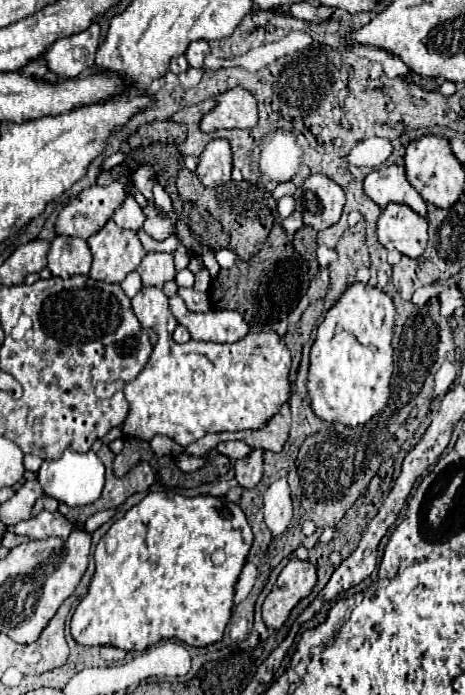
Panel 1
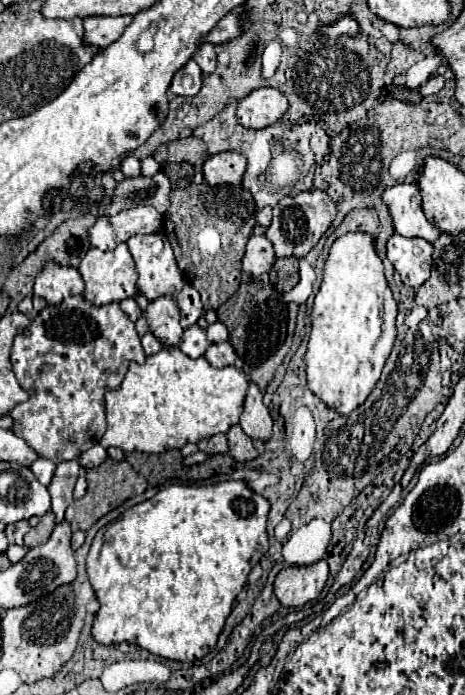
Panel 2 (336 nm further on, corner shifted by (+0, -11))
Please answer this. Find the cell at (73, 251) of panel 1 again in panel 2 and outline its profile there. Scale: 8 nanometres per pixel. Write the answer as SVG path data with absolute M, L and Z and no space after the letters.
M47 263L35 277L35 295L47 303L59 303L69 295L83 293L83 277L75 267L63 267L61 263Z

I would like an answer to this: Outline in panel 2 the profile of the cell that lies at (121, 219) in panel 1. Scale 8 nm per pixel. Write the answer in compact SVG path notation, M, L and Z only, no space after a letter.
M161 233L133 235L127 245L139 273L137 287L147 299L157 299L159 295L177 297L185 285L185 275L175 263L167 237Z

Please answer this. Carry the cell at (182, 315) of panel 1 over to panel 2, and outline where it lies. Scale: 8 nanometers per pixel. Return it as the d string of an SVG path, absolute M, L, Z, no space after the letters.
M229 341L211 343L211 347L207 349L205 357L207 357L207 361L209 361L213 367L227 367L227 365L233 365L235 359L237 359L235 349L231 347Z

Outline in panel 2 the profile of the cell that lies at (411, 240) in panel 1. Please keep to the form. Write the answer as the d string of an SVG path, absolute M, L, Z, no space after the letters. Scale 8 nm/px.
M393 233L387 241L387 259L407 287L419 287L429 279L431 251L433 247L425 239L407 239L399 233Z

